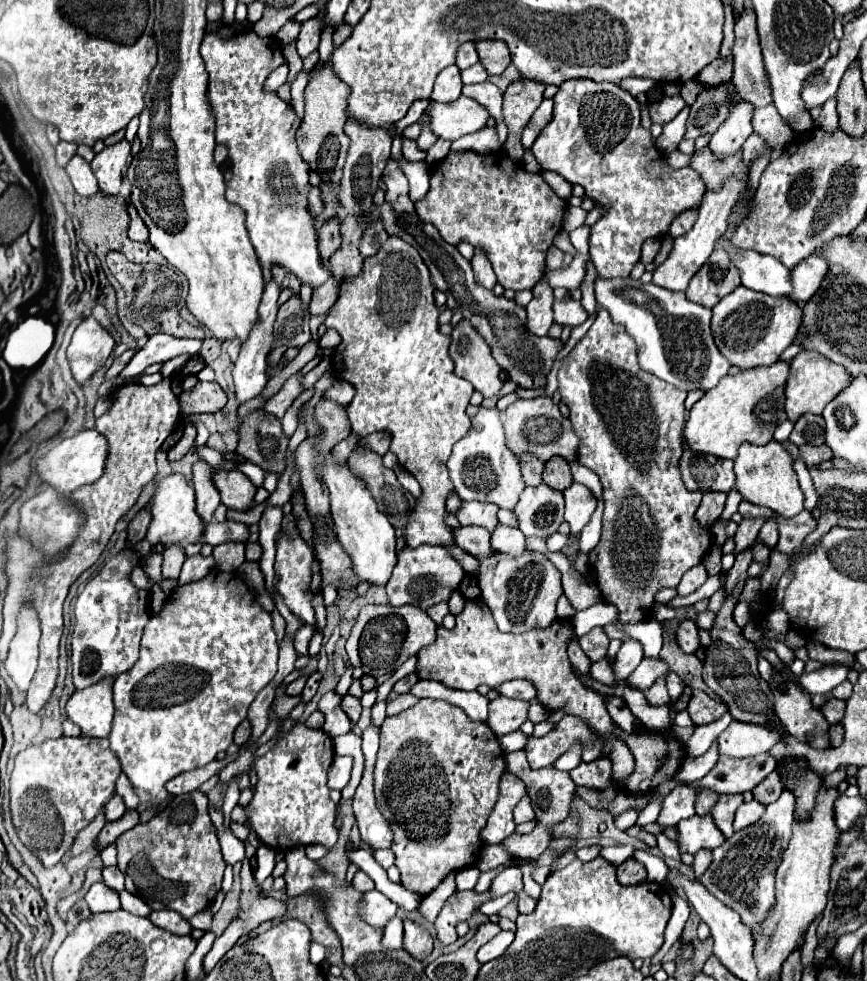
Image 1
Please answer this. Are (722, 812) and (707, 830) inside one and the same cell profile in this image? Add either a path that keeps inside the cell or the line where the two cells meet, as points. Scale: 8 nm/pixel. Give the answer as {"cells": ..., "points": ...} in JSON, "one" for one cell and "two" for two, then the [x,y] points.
{"cells":"two","points":[[711,816],[713,818],[713,821],[715,822],[715,825],[717,825],[719,831],[723,833],[723,837],[725,837],[726,840]]}

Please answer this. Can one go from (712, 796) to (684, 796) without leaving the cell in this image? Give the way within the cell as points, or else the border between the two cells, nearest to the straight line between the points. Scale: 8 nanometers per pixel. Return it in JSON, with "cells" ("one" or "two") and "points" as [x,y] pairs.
{"cells":"two","points":[[696,814],[694,802],[697,798],[697,793],[700,791],[700,789]]}

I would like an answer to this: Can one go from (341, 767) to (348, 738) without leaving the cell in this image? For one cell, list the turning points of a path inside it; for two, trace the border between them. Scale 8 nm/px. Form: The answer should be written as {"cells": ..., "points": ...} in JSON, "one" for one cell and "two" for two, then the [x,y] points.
{"cells":"two","points":[[336,756],[351,756],[353,758],[350,781],[349,783],[347,783],[347,786],[341,791]]}

